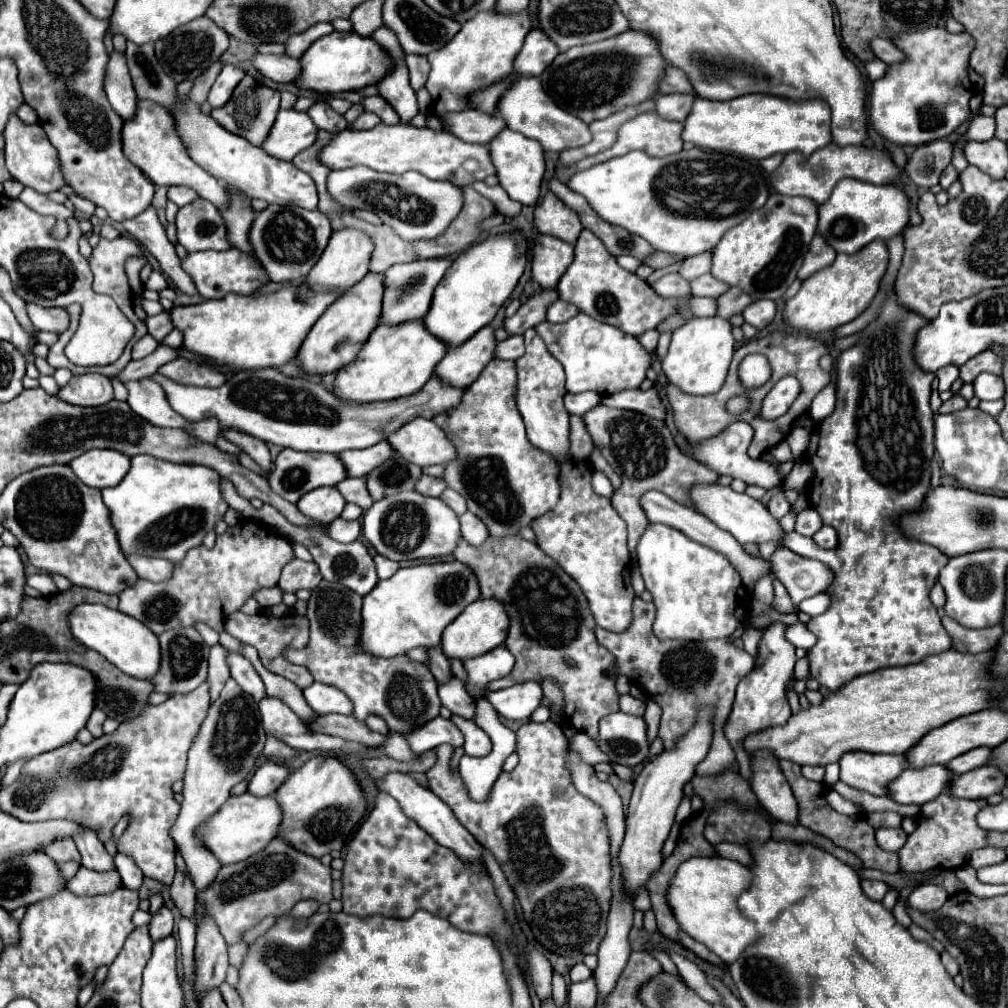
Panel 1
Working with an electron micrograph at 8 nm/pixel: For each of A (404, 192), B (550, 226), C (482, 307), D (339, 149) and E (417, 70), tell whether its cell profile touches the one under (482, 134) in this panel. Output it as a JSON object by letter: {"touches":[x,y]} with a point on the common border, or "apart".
{"A":"apart","B":"apart","C":"apart","D":{"touches":[462,139]},"E":"apart"}

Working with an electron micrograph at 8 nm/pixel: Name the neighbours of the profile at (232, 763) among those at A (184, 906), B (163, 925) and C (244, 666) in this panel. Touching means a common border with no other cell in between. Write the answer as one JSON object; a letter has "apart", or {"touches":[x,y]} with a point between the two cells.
{"A":{"touches":[186,867]},"B":"apart","C":{"touches":[244,689]}}

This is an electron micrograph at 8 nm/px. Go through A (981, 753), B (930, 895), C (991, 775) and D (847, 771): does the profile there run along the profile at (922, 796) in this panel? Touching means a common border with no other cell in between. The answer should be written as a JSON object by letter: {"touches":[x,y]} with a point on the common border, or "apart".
{"A":{"touches":[951,770]},"B":"apart","C":{"touches":[950,783]},"D":{"touches":[893,780]}}

